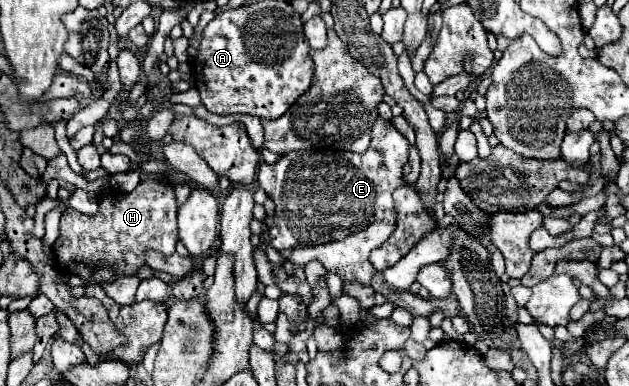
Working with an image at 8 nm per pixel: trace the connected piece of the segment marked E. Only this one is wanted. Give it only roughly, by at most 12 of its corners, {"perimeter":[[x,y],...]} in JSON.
{"perimeter":[[408,139],[260,163],[278,251],[396,221]]}

